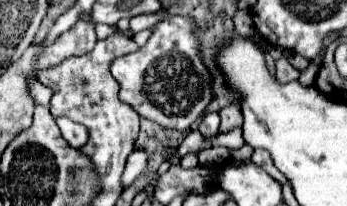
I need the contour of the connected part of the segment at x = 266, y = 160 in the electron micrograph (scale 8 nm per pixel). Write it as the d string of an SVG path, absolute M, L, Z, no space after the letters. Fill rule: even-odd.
M256 149L254 151L254 155L252 155L252 159L250 159L254 165L258 165L258 167L262 167L268 175L272 175L278 183L286 183L286 177L274 167L274 163L272 163L272 159L270 159L270 155L264 151L264 149Z

